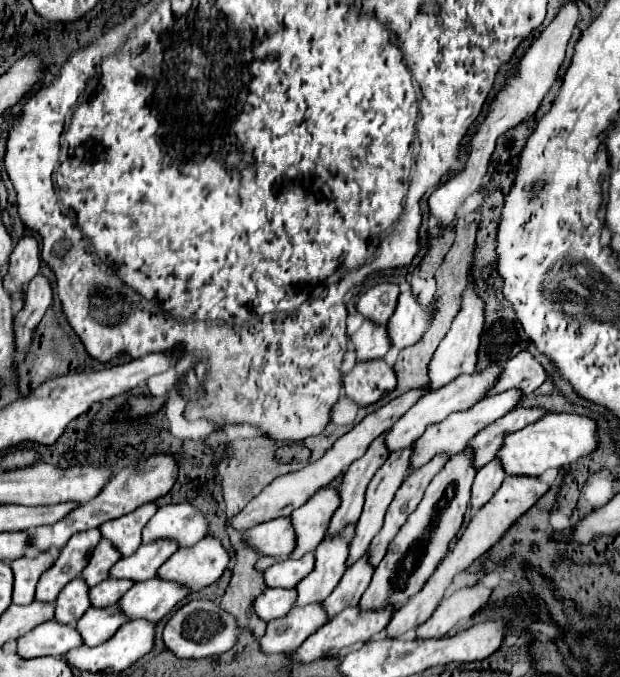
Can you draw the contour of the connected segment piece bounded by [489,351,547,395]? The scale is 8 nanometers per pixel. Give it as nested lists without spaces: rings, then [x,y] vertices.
[[[521,351],[503,365],[503,375],[497,381],[497,387],[493,387],[493,391],[489,391],[489,395],[501,393],[501,391],[513,389],[513,387],[517,387],[517,389],[525,391],[525,395],[529,395],[537,387],[541,387],[541,383],[545,379],[547,379],[545,367],[531,355],[531,351]]]

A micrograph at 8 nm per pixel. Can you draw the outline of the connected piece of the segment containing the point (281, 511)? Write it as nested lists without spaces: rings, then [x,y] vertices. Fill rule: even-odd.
[[[425,385],[425,387],[417,387],[417,389],[411,389],[411,391],[405,391],[403,395],[395,397],[395,399],[389,401],[389,403],[385,403],[385,405],[379,407],[377,411],[369,413],[369,415],[367,415],[363,421],[359,421],[351,431],[347,431],[345,435],[341,435],[341,437],[333,443],[333,447],[331,447],[319,461],[309,463],[307,467],[303,467],[303,469],[299,469],[299,471],[295,471],[295,473],[287,473],[287,475],[281,475],[281,477],[273,479],[255,499],[251,499],[251,501],[247,503],[247,507],[245,507],[241,513],[233,515],[233,519],[229,521],[229,527],[237,529],[237,531],[245,531],[245,529],[249,529],[249,527],[255,527],[257,523],[265,523],[265,521],[271,521],[271,519],[275,519],[275,517],[289,515],[295,507],[301,507],[311,495],[315,495],[321,487],[325,487],[327,483],[331,483],[339,473],[345,473],[347,467],[349,467],[353,461],[357,461],[359,457],[363,457],[365,451],[367,451],[367,447],[371,445],[371,441],[373,441],[375,437],[379,437],[383,431],[391,429],[393,423],[395,423],[409,407],[413,407],[413,403],[417,403],[429,389],[431,389],[431,387]]]

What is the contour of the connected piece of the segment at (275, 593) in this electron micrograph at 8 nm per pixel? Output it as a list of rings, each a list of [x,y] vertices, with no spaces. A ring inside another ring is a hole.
[[[265,589],[257,599],[253,599],[253,611],[261,615],[263,621],[277,619],[289,613],[293,607],[293,589]]]

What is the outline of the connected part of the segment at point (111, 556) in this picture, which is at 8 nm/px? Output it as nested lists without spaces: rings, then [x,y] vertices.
[[[101,539],[97,543],[97,547],[93,549],[87,567],[81,571],[81,579],[89,587],[95,587],[97,583],[101,583],[109,577],[109,567],[113,567],[113,563],[117,563],[119,559],[121,559],[121,555],[117,555],[113,545],[109,541]]]

